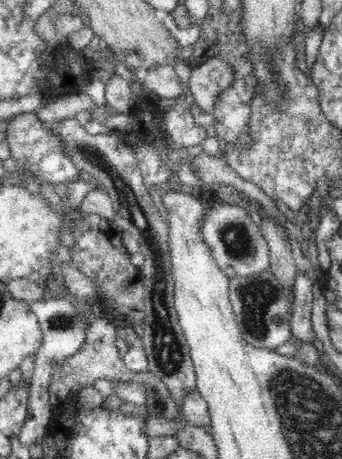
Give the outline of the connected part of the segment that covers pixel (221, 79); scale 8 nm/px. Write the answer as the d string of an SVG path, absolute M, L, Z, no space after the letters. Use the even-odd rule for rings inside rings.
M209 59L201 66L192 67L189 101L195 102L205 113L211 113L219 95L233 82L233 67L225 59Z

